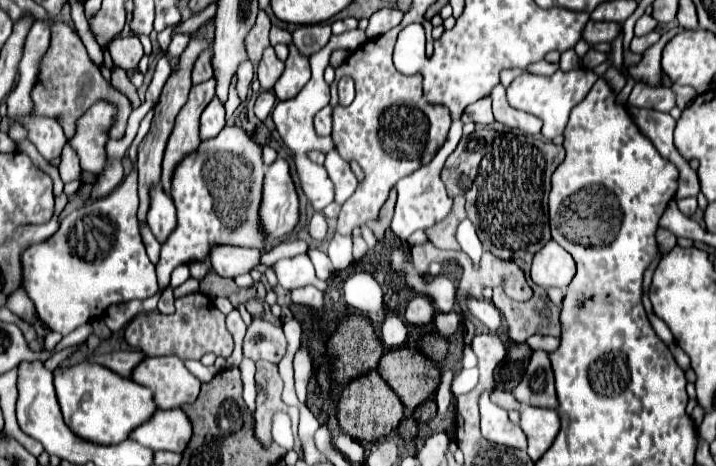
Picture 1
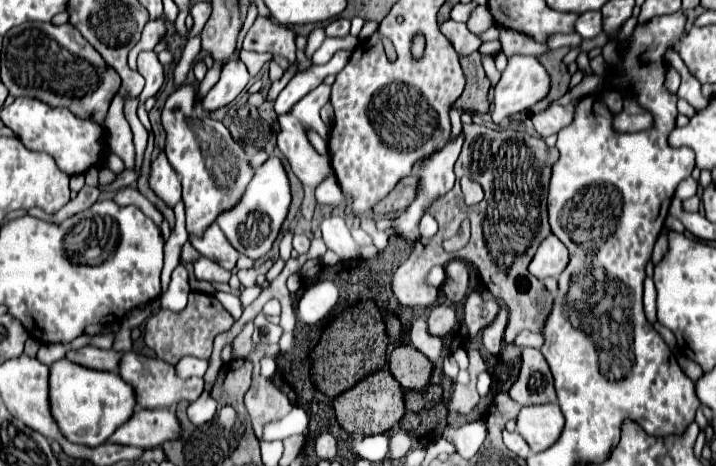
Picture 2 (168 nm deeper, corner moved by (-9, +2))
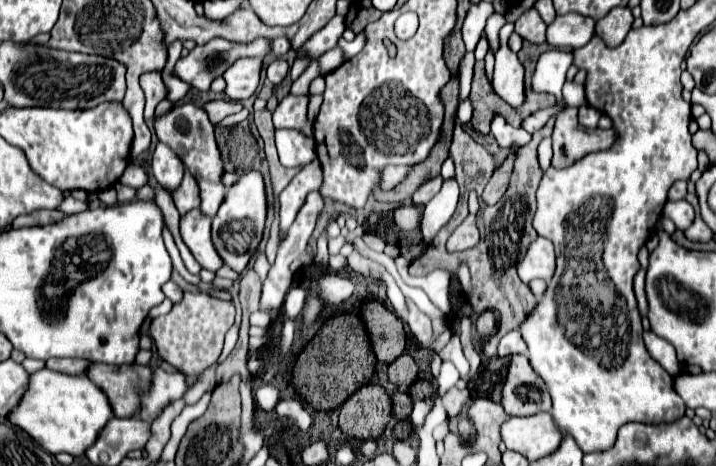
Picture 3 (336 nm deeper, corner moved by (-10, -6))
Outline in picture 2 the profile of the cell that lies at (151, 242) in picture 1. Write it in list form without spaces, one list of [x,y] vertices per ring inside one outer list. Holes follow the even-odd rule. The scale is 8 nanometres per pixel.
[[[124,187],[124,189],[120,189],[120,191],[116,191],[114,193],[114,197],[112,197],[118,205],[126,205],[126,203],[134,203],[138,209],[142,209],[146,215],[150,215],[150,219],[152,221],[156,221],[156,225],[160,225],[162,223],[162,213],[138,191],[138,189],[134,189],[134,187]]]

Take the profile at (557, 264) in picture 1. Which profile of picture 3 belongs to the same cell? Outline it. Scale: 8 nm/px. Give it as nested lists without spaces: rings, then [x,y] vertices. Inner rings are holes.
[[[537,237],[535,243],[527,249],[527,255],[519,263],[519,277],[523,283],[533,279],[549,281],[555,273],[555,249],[553,243],[545,237]]]

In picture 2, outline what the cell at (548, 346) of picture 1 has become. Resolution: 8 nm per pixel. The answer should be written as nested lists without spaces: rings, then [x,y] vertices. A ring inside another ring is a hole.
[[[522,331],[522,333],[516,335],[514,345],[518,345],[518,347],[536,347],[536,349],[540,349],[540,347],[542,347],[542,337],[540,337],[540,333]]]

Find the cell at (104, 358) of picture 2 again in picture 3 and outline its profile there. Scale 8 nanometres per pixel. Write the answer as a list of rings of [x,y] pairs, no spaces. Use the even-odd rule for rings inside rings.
[[[49,359],[47,367],[59,373],[69,373],[69,375],[85,375],[87,369],[93,363],[87,359]]]

